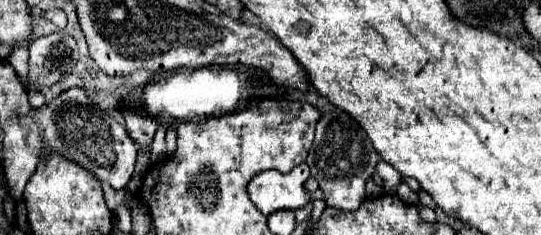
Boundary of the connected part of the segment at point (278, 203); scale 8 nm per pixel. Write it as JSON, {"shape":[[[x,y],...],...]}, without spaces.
{"shape":[[[303,162],[295,166],[289,174],[279,174],[277,170],[265,170],[251,178],[247,192],[251,202],[265,214],[277,210],[297,210],[309,200],[315,200],[319,192],[307,194],[303,184],[309,178],[309,166]]]}

